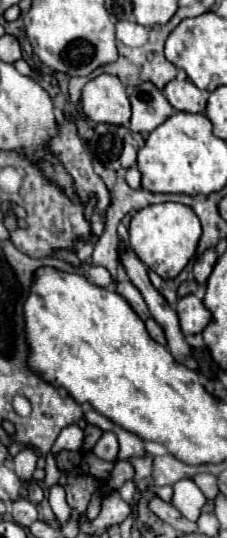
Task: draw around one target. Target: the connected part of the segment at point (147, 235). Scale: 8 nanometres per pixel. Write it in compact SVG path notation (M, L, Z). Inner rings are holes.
M165 202L139 210L131 218L129 236L131 236L129 246L139 256L139 260L149 270L157 272L163 280L171 280L185 268L189 258L195 254L201 236L201 224L197 214L189 206L177 202Z

